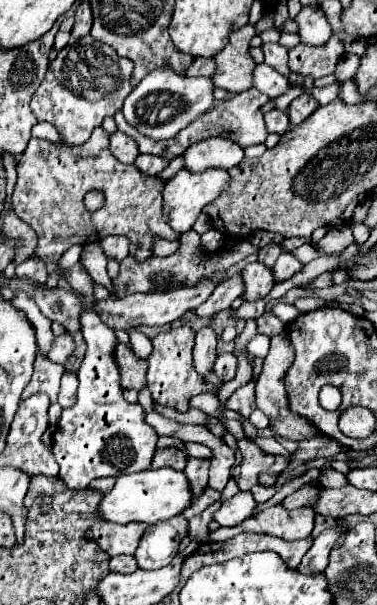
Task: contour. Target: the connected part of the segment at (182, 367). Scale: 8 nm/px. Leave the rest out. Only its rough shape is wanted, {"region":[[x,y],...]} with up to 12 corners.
{"region":[[183,325],[153,339],[147,387],[185,413],[215,393],[193,365],[195,333]]}

